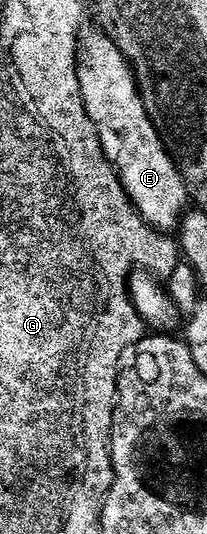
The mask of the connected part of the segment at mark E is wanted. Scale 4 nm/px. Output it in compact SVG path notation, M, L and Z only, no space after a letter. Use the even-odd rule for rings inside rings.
M86 31L79 41L77 77L81 83L81 97L85 103L85 109L95 126L97 137L101 139L101 148L117 172L130 202L136 206L137 213L152 228L166 234L172 233L190 207L189 191L181 172L177 169L176 162L166 150L161 136L155 130L155 126L147 114L141 92L137 89L137 79L133 76L133 67L127 62L127 58L119 50L119 46L115 46L115 42L111 42L111 38L105 32Z

